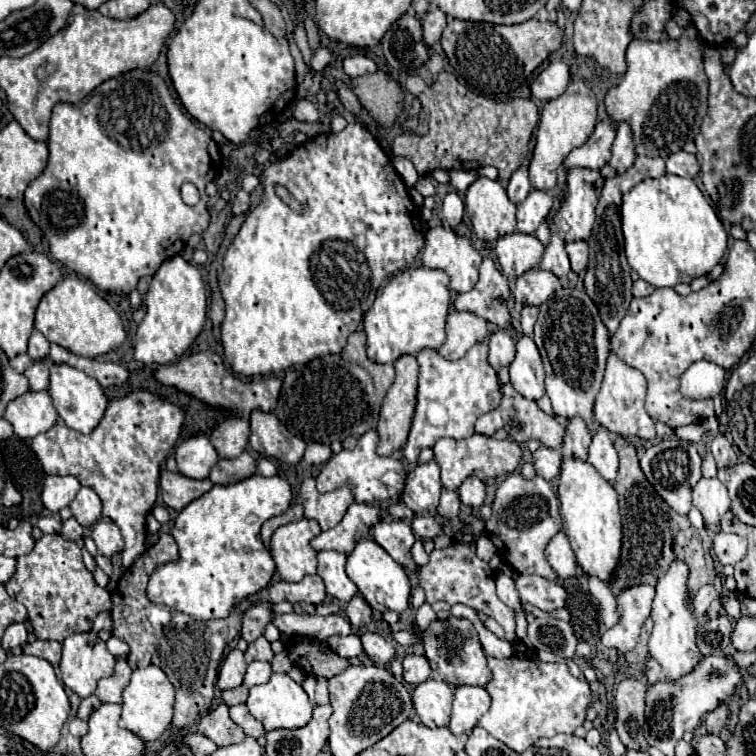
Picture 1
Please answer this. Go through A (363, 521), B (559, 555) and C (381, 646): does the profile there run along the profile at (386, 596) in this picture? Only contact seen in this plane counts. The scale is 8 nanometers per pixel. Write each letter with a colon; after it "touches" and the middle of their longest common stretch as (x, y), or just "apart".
A: touches (357, 543)
B: apart
C: apart

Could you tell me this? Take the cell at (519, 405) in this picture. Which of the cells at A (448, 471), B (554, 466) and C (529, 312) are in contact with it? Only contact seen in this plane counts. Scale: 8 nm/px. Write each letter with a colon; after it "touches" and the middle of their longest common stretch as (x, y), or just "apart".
A: touches (483, 434)
B: touches (551, 447)
C: apart

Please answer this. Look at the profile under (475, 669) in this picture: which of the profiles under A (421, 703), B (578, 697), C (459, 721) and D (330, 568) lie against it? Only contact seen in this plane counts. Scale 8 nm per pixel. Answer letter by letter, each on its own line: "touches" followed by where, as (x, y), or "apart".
A: touches (443, 681)
B: touches (489, 670)
C: touches (469, 685)
D: apart

